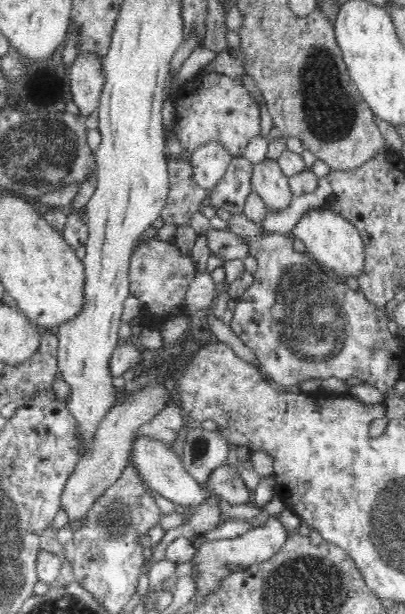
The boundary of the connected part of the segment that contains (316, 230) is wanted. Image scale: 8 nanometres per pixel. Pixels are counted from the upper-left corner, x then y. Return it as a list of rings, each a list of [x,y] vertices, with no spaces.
[[[318,203],[317,206],[307,206],[289,230],[288,236],[297,238],[303,242],[307,251],[322,264],[337,272],[339,276],[355,277],[357,270],[361,268],[363,258],[363,241],[359,235],[357,227],[349,222],[345,215],[337,212],[328,204]]]

